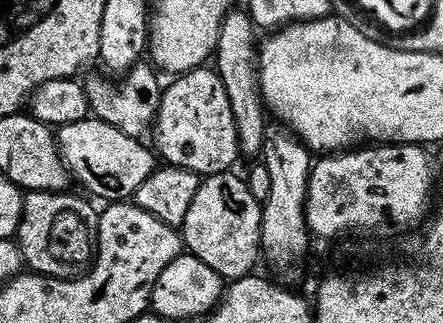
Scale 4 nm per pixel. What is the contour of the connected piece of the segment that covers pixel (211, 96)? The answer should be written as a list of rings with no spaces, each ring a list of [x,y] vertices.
[[[202,66],[174,75],[170,80],[173,81],[164,85],[161,105],[157,107],[157,117],[154,118],[151,129],[151,144],[156,155],[166,165],[186,168],[202,178],[230,171],[234,167],[233,163],[239,160],[239,145],[235,114],[231,114],[231,102],[227,102],[227,90],[223,90],[219,74],[212,67]]]

